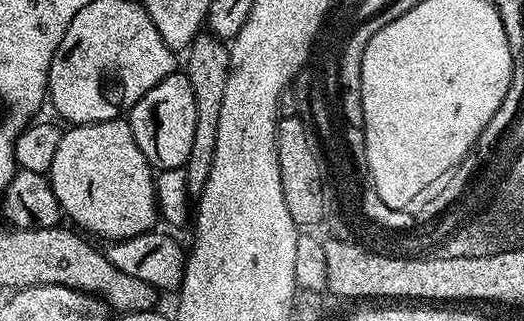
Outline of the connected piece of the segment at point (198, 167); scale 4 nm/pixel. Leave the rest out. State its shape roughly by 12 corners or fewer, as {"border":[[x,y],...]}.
{"border":[[200,34],[185,50],[197,130],[182,169],[188,197],[209,182],[231,49]]}

